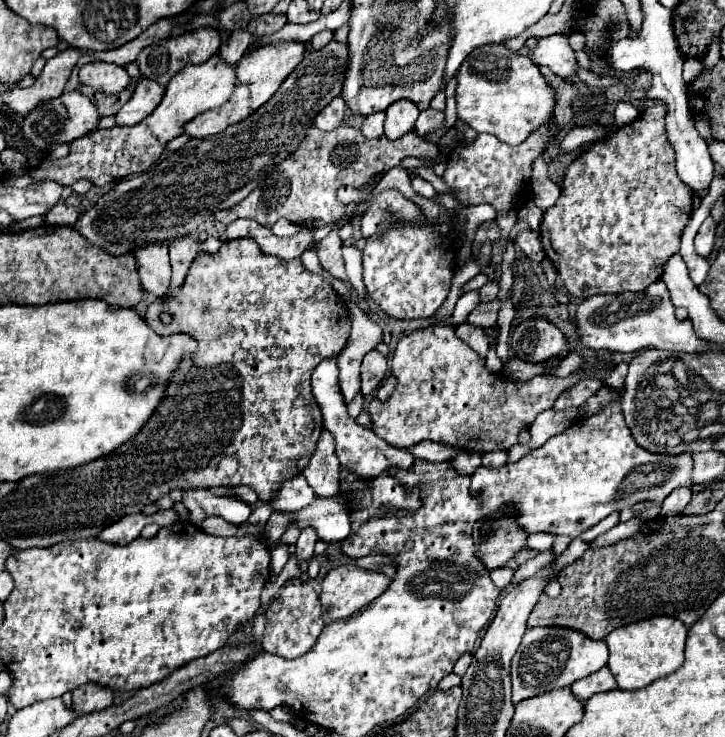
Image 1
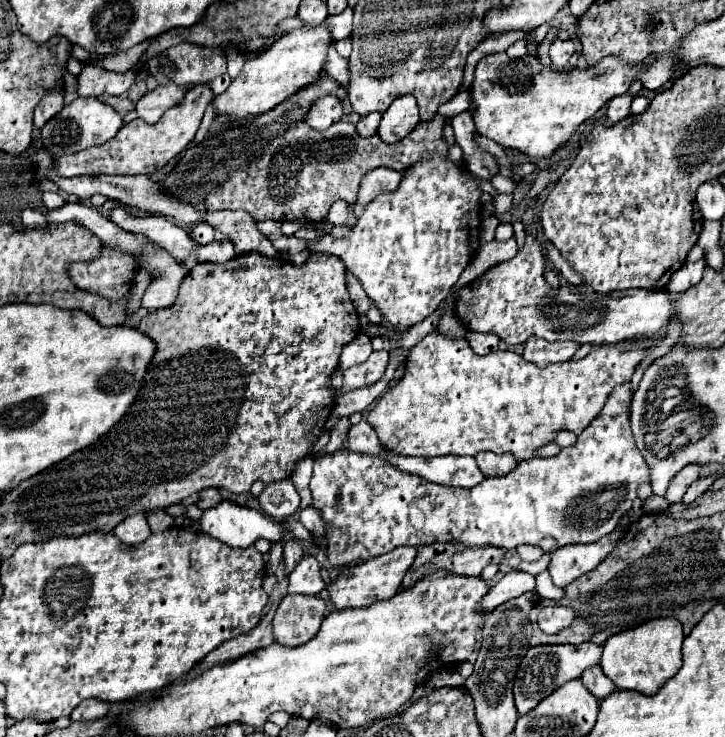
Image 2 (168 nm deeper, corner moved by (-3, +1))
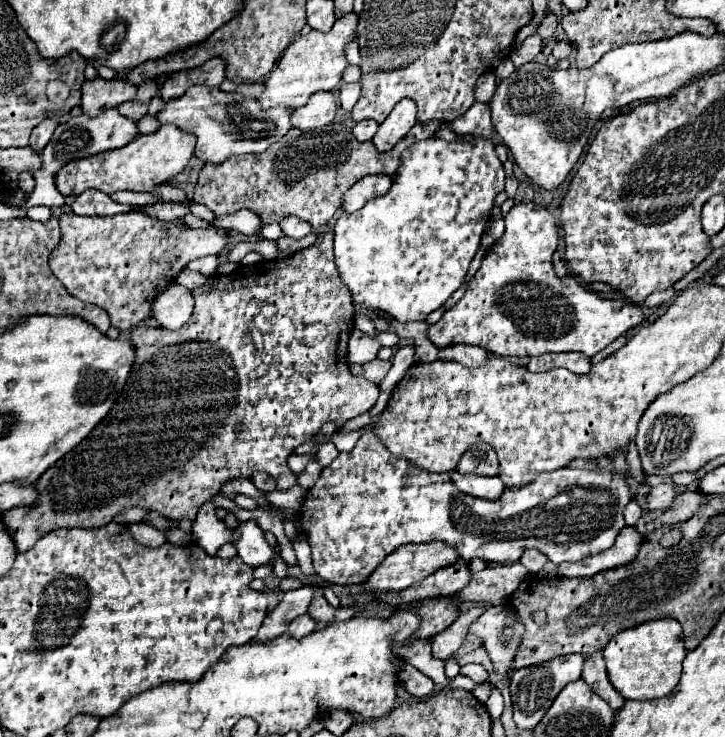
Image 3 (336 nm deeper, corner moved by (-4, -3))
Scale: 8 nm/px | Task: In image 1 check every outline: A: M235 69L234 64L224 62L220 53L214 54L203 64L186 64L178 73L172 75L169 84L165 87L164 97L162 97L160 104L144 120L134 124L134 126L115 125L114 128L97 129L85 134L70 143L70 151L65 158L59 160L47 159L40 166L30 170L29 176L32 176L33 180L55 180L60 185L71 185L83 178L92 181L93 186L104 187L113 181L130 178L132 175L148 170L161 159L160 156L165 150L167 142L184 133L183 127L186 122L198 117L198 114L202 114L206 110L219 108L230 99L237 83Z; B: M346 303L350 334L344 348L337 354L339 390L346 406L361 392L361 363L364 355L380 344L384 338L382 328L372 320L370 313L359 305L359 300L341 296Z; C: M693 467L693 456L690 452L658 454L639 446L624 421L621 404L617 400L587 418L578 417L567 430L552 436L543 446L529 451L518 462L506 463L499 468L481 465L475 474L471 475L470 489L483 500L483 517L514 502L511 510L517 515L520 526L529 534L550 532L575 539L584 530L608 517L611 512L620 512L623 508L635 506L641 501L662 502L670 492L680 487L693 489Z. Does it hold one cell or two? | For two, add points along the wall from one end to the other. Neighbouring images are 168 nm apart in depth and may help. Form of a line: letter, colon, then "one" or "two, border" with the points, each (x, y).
A: one
B: one
C: one

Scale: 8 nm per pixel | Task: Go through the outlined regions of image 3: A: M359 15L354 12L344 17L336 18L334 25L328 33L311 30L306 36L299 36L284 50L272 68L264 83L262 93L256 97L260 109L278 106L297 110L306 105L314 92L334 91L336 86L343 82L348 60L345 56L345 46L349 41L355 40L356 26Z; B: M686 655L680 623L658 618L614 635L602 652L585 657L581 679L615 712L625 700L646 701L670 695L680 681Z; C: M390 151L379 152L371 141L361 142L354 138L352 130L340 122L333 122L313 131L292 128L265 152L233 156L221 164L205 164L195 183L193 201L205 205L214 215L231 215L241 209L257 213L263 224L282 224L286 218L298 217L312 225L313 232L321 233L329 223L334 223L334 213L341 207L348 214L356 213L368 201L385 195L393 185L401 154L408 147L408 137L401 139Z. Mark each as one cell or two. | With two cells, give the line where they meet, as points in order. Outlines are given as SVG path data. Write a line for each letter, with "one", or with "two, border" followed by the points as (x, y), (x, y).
A: one
B: two, border (602, 652), (609, 682), (625, 699)
C: two, border (392, 177), (379, 173), (365, 174), (343, 195), (342, 206)

